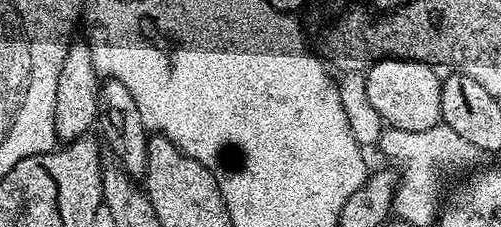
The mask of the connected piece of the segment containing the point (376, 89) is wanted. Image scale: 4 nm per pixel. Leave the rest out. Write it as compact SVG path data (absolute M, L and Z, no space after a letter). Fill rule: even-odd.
M377 60L366 72L366 94L385 125L398 130L424 131L440 124L442 76L433 65L417 60Z

